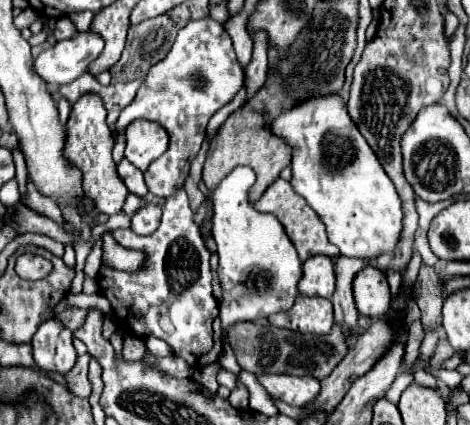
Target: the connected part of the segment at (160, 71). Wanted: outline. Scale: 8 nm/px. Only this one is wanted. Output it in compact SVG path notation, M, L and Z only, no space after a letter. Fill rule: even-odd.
M210 16L188 22L178 32L176 44L168 52L168 56L148 70L136 98L124 108L116 126L122 134L132 120L148 118L160 122L166 128L170 139L168 150L150 164L144 173L148 190L154 196L166 200L180 188L184 188L190 164L204 140L206 124L212 114L226 102L230 102L232 96L240 90L240 86L244 84L242 72L244 70L236 60L226 28Z

